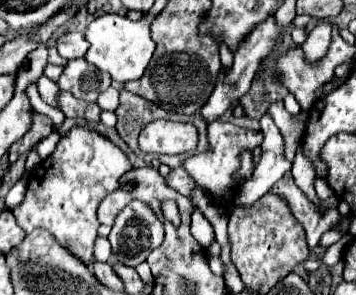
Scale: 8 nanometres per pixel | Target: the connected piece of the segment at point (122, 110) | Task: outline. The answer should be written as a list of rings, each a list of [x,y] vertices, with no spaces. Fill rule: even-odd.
[[[121,90],[121,104],[115,110],[117,114],[117,132],[119,136],[127,142],[127,146],[143,160],[149,162],[149,158],[139,150],[137,146],[137,136],[143,130],[145,124],[149,124],[151,120],[157,118],[167,118],[167,120],[183,120],[183,122],[191,122],[195,124],[195,128],[199,130],[199,138],[207,138],[207,122],[203,122],[199,118],[199,112],[193,116],[183,116],[183,114],[171,114],[165,112],[163,108],[155,106],[153,102],[147,102],[145,98],[139,98],[127,90]]]

